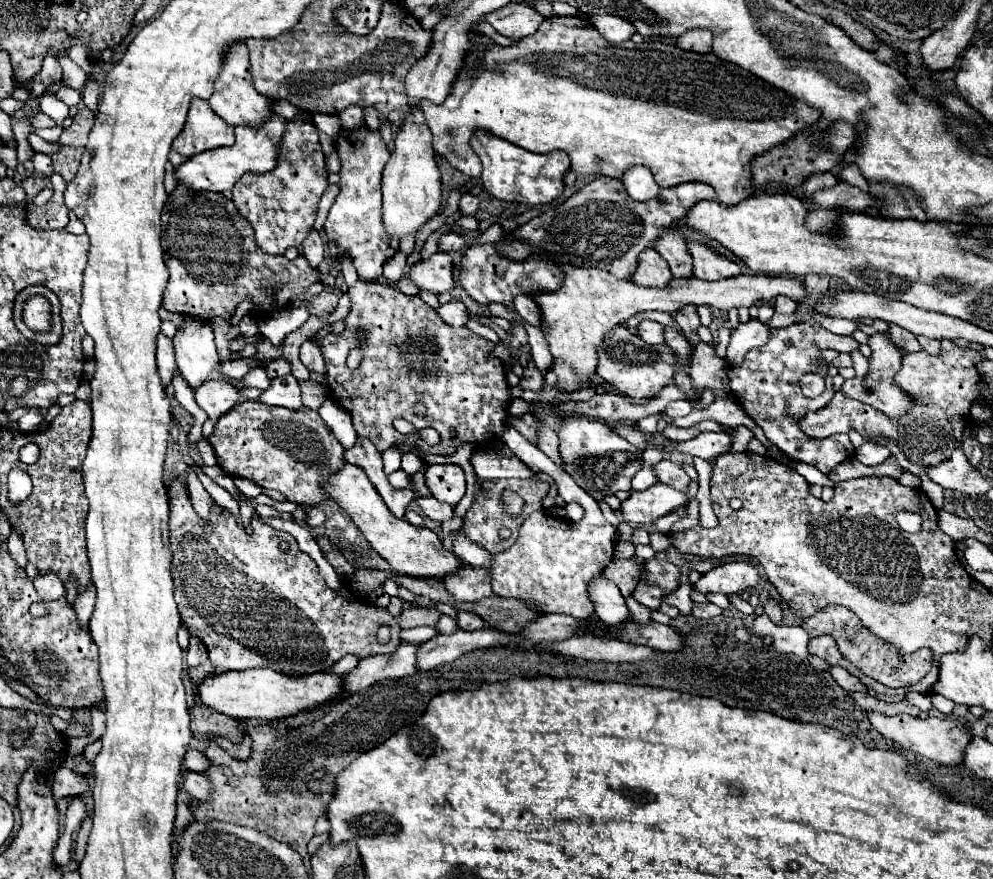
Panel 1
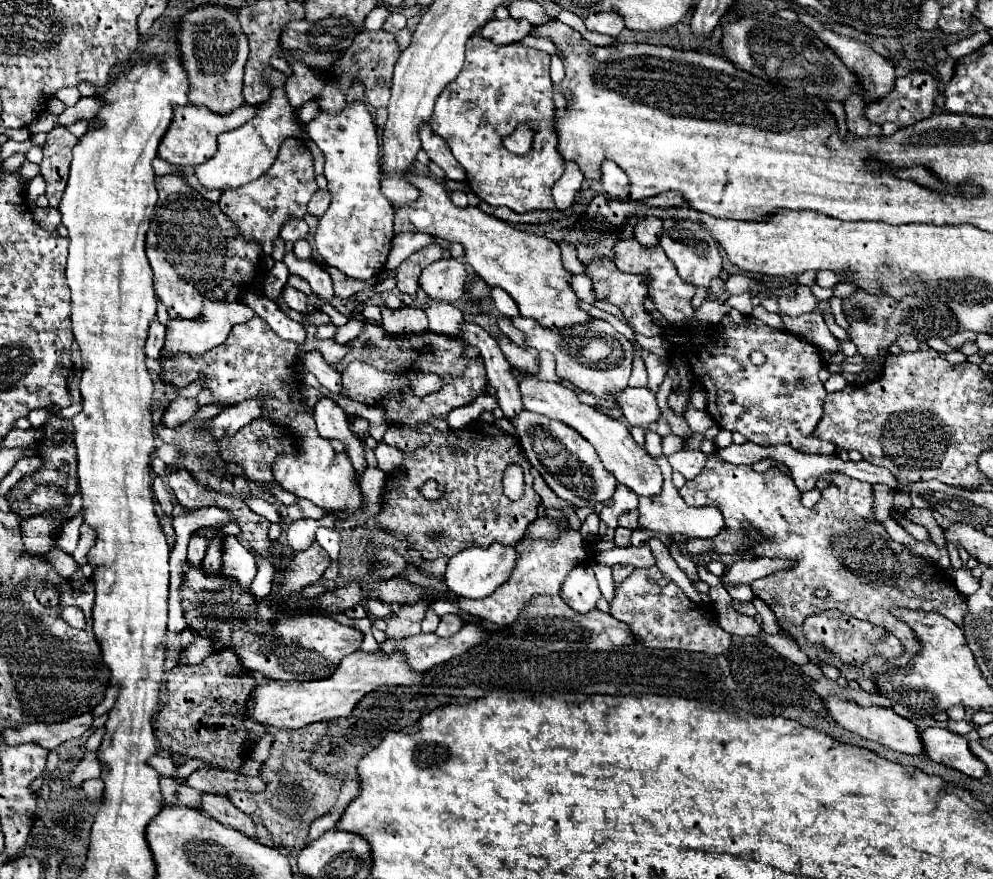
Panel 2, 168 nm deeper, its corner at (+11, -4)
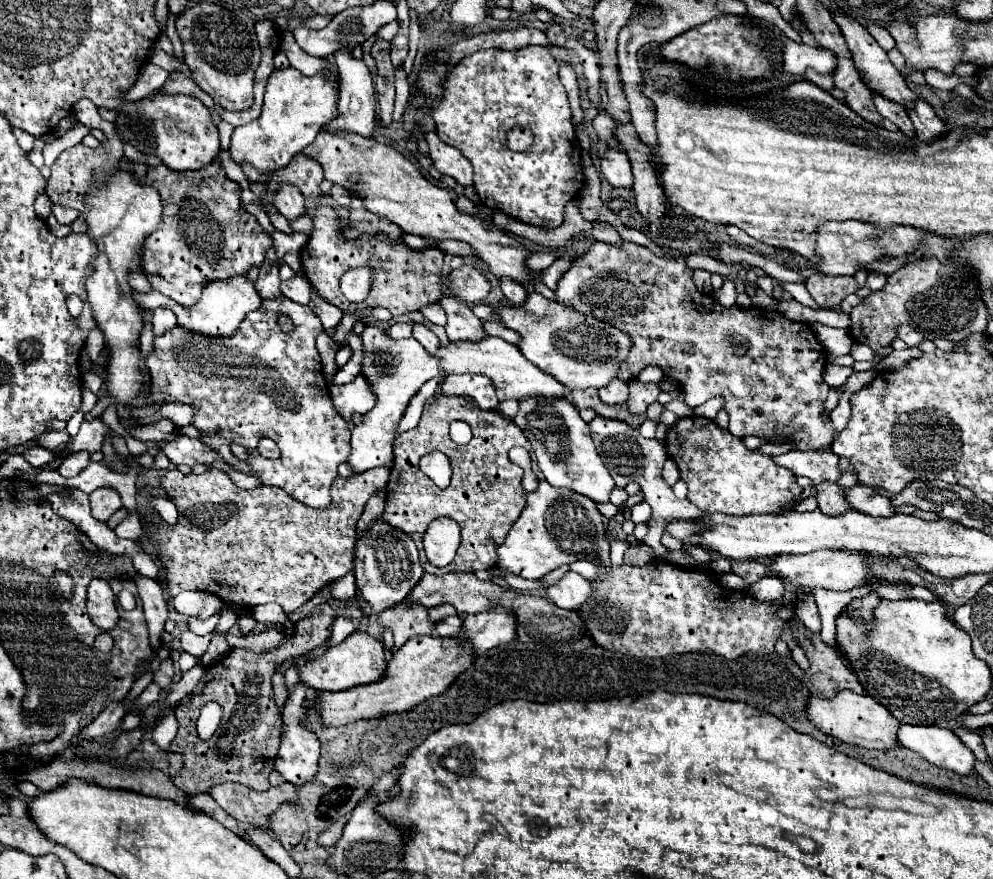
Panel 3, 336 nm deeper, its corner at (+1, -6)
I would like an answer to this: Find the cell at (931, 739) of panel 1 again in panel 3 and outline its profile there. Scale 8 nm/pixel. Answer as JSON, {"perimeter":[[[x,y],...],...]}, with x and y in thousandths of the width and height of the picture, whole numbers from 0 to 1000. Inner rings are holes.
{"perimeter":[[[846,785],[840,794],[822,794],[818,792],[814,801],[814,817],[830,830],[830,835],[842,837],[852,846],[862,846],[868,851],[880,851],[880,853],[902,853],[904,846],[904,830],[908,826],[906,819],[902,819],[894,805],[884,801],[880,794],[862,790],[858,785]]]}

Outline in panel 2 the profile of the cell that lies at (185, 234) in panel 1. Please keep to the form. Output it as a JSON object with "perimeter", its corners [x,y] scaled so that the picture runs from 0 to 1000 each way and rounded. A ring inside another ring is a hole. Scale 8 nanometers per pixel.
{"perimeter":[[[183,198],[157,200],[159,230],[155,237],[155,253],[147,266],[147,289],[155,309],[155,330],[157,337],[167,346],[171,362],[199,362],[205,341],[224,341],[234,325],[252,328],[258,319],[262,305],[264,282],[260,275],[248,275],[236,253],[222,241],[220,232],[207,228],[197,218]]]}

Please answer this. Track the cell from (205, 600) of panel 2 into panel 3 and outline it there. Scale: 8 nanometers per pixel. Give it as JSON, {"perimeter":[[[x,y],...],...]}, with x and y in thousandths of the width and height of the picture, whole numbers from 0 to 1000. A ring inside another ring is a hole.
{"perimeter":[[[354,719],[346,730],[328,737],[316,751],[312,751],[308,744],[300,746],[294,758],[300,762],[302,774],[310,778],[312,783],[340,787],[361,778],[371,778],[375,774],[381,774],[387,767],[387,753],[389,753],[389,746],[387,746],[387,735],[383,728],[379,728],[377,724],[369,719]]]}

